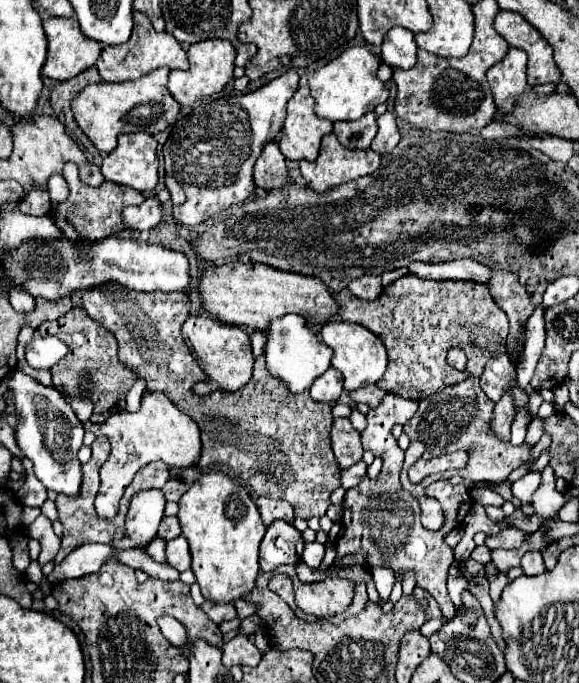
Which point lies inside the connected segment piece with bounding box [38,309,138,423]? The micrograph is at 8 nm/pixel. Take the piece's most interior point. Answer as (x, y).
(93, 353)

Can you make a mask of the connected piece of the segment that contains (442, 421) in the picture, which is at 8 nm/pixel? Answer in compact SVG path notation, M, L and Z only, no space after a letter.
M466 377L464 381L444 387L436 391L434 395L422 399L418 403L418 411L414 417L404 425L404 433L412 439L406 459L400 474L402 488L418 499L420 509L422 509L422 525L430 531L438 531L444 525L444 513L438 501L433 498L424 497L424 489L433 483L435 477L427 477L418 484L413 484L407 478L407 469L410 469L426 451L432 455L444 455L448 451L458 451L464 449L468 455L468 463L465 468L459 470L459 475L470 481L504 481L512 469L520 467L528 457L530 451L526 445L510 445L500 441L492 429L490 429L490 419L492 419L492 409L494 403L486 397L486 393L480 389L480 379L478 377Z

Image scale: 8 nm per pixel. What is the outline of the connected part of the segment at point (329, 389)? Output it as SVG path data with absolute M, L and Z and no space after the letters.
M330 367L326 373L320 375L318 381L312 383L310 387L310 395L316 401L324 401L324 403L332 403L340 397L342 393L342 373L336 371L334 367Z

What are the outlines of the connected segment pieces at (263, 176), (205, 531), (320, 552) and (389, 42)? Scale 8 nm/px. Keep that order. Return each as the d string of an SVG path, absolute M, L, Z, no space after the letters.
M272 141L270 145L264 147L262 155L254 165L254 183L256 187L262 189L278 189L286 183L286 179L288 179L286 159L280 153L278 145Z
M222 471L202 473L178 501L178 521L192 551L192 571L206 601L232 603L250 593L260 571L258 547L266 525L246 487Z
M314 541L314 543L306 543L306 549L304 549L304 553L302 553L302 561L308 565L308 567L320 567L320 563L322 563L322 559L324 559L324 545L320 545L318 541Z
M394 27L386 33L382 43L382 61L394 69L410 69L416 65L416 51L414 33L404 27Z

